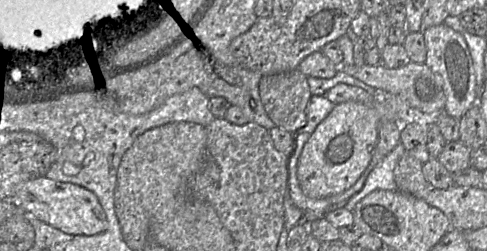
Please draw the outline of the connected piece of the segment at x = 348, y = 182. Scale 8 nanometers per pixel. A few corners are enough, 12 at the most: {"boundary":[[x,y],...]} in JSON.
{"boundary":[[394,94],[336,104],[297,166],[305,196],[354,185],[382,122],[436,123]]}

